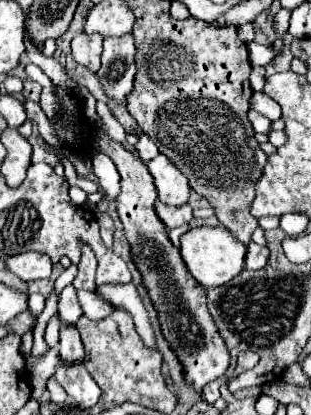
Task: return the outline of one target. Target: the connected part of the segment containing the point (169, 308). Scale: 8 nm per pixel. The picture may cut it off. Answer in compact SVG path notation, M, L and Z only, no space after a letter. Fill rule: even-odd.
M99 131L99 137L91 137L91 145L95 145L101 153L111 157L121 175L121 193L117 197L117 211L125 227L125 239L131 245L133 261L143 275L143 281L147 285L155 309L159 311L163 335L171 343L171 349L177 353L179 361L185 367L185 379L193 383L197 391L201 391L209 381L223 377L229 365L229 351L225 347L225 341L221 339L207 311L205 289L199 287L199 283L195 283L195 279L189 275L179 255L179 249L171 245L167 229L153 209L153 203L157 201L157 191L151 173L147 171L147 165L135 153L125 149L125 145L113 141L103 131Z

